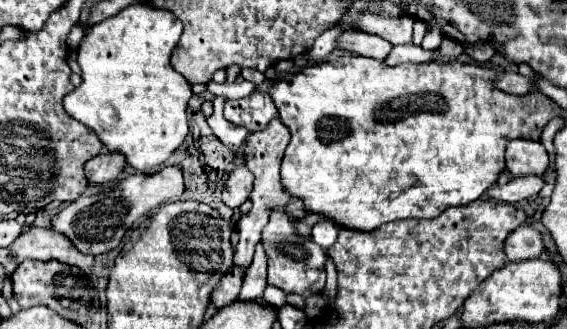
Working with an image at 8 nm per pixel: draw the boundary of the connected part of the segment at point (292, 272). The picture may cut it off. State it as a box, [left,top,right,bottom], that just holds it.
[261,212,325,296]

